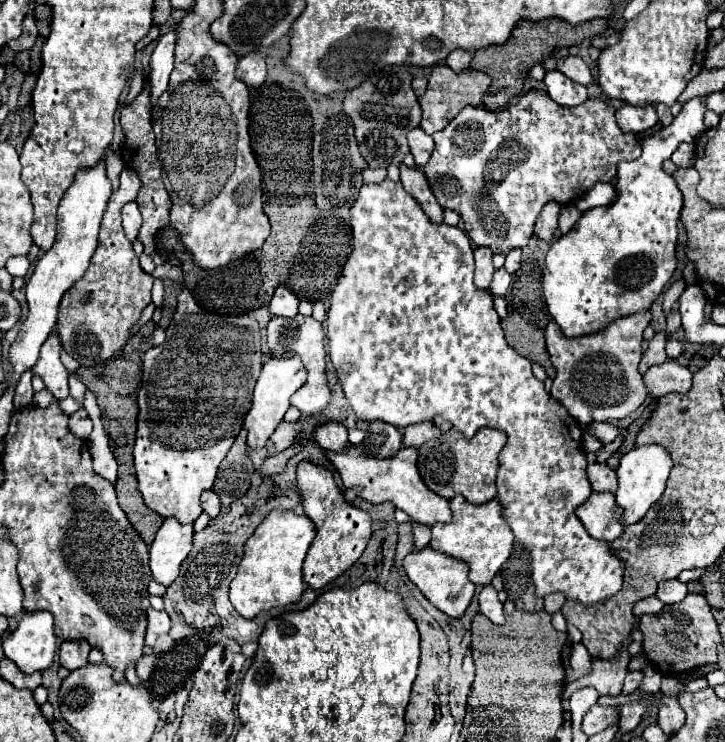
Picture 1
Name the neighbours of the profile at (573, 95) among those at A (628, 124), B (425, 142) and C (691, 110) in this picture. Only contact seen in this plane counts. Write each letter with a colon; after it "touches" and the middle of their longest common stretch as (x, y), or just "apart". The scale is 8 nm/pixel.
A: apart
B: apart
C: apart

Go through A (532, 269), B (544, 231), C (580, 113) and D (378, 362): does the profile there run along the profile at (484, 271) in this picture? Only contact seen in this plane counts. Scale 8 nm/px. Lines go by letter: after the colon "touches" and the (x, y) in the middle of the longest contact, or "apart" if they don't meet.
A: apart
B: apart
C: touches (488, 248)
D: touches (473, 274)

